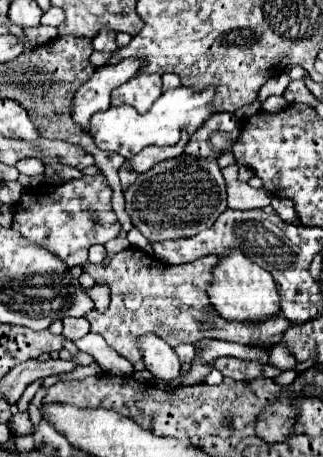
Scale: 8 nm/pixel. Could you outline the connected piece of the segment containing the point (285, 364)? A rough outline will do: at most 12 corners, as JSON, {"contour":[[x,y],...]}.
{"contour":[[284,348],[270,352],[268,364],[280,372],[294,370],[296,360]]}

